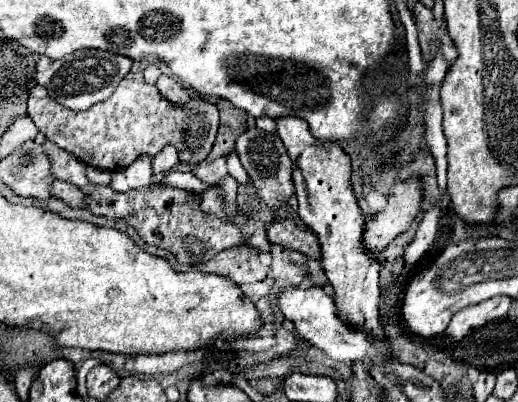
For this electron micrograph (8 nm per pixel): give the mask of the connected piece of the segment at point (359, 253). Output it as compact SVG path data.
M284 116L276 120L276 132L294 164L292 176L296 184L298 216L312 232L316 232L322 244L322 266L334 288L336 312L350 328L364 330L384 340L386 336L378 312L380 264L372 260L372 256L362 246L364 214L358 208L356 196L352 192L348 154L330 140L316 140L308 130L308 122L300 118Z

